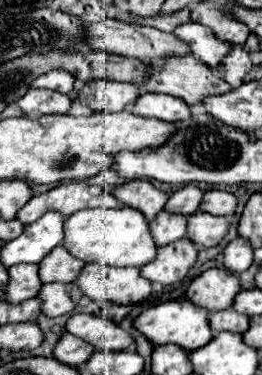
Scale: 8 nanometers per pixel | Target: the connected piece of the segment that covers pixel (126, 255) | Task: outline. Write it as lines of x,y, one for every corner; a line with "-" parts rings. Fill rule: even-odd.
132,207
120,209
84,209
64,221
64,249
84,263
100,263
108,267
144,267
156,257
156,245
144,215

